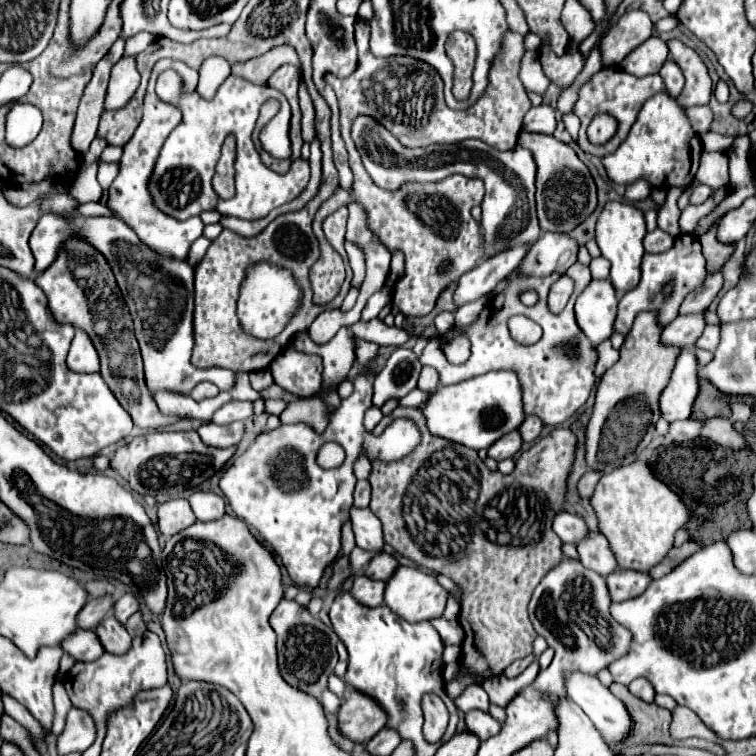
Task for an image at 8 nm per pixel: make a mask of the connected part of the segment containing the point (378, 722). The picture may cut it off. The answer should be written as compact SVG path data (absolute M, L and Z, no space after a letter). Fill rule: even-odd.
M349 692L339 710L341 732L355 742L369 742L387 724L387 712L363 692Z

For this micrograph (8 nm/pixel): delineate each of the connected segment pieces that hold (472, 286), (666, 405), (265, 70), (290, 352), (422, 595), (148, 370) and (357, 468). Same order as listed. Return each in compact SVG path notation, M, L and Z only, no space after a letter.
M527 246L511 248L509 252L501 252L489 260L481 262L477 268L469 270L467 274L463 274L457 282L457 290L453 296L455 306L459 308L467 302L489 296L495 290L495 286L517 268L517 264L523 260L525 252L527 252Z
M683 350L677 358L673 376L661 394L661 414L667 422L691 418L695 398L699 394L697 358L691 350Z
M289 44L275 46L269 52L257 56L257 58L233 64L233 74L241 76L241 78L245 78L245 80L249 80L253 84L267 84L271 74L283 64L293 64L293 66L297 66L301 70L299 56Z
M295 348L283 350L269 368L275 384L297 396L317 394L323 382L321 356L303 354Z
M400 565L395 574L391 576L391 580L387 580L385 604L409 622L441 618L447 606L447 598L449 598L449 592L435 580L435 576L421 572L419 568Z
M43 214L31 234L31 252L35 256L35 272L43 272L57 256L61 242L69 236L83 236L97 250L101 250L117 278L121 294L131 310L135 322L135 336L141 346L145 380L151 392L173 390L187 394L195 384L209 380L221 390L229 390L235 382L235 374L225 368L197 368L191 364L191 352L195 346L193 336L193 290L187 290L187 262L157 254L145 246L133 228L121 218L75 218L65 220L59 216Z
M360 456L353 467L354 474L358 480L368 480L372 466L366 456Z

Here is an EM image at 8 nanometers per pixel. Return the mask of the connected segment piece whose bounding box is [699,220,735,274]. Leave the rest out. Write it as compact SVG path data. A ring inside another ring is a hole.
M715 220L711 224L711 228L699 236L699 242L703 246L703 256L707 260L707 272L709 274L715 274L721 270L721 266L733 256L735 252L735 244L721 244L717 240L717 226L719 220Z

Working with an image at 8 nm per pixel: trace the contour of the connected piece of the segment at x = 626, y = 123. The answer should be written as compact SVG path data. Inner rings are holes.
M603 68L603 70L599 70L597 74L593 74L593 76L579 88L579 92L577 92L577 102L575 102L575 106L573 106L573 112L575 112L575 114L579 116L579 120L581 120L579 138L577 138L579 148L581 148L583 152L587 152L587 154L597 156L597 158L605 158L607 154L613 154L613 152L621 146L621 142L625 140L625 136L629 134L629 128L631 128L631 124L635 122L637 112L643 108L645 100L649 100L653 94L659 94L659 92L665 92L665 94L667 94L667 88L665 88L663 78L661 78L659 74L649 74L649 76L643 76L643 78L635 78L635 76L627 74L627 72L621 70L621 68ZM627 80L629 80L629 90L627 90L627 84L625 84ZM597 112L607 112L607 114L615 116L617 122L619 122L617 134L615 134L613 140L607 142L605 146L591 146L589 140L587 140L587 136L585 136L585 130L587 130L591 118L593 118Z

